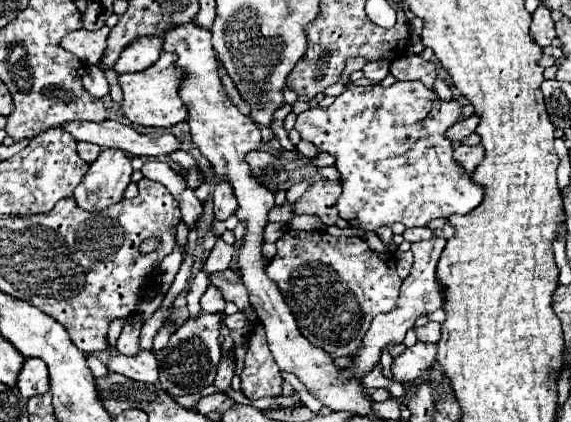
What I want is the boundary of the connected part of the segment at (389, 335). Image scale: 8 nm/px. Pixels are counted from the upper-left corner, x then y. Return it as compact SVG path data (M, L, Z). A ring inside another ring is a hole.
M433 236L429 240L423 240L423 242L415 242L411 246L415 262L413 262L413 268L411 268L409 276L403 280L399 302L397 302L395 310L391 310L387 314L377 314L373 318L371 328L367 330L367 334L363 338L363 346L353 358L353 366L347 366L347 374L351 374L351 378L361 382L363 376L367 376L379 364L379 358L381 358L383 350L387 350L391 344L401 344L403 342L405 332L415 326L415 320L419 316L425 316L429 312L435 312L437 308L443 308L443 290L441 290L441 286L435 278L435 266L439 262L439 256L441 256L443 248L445 248L445 238L437 238L437 236Z

